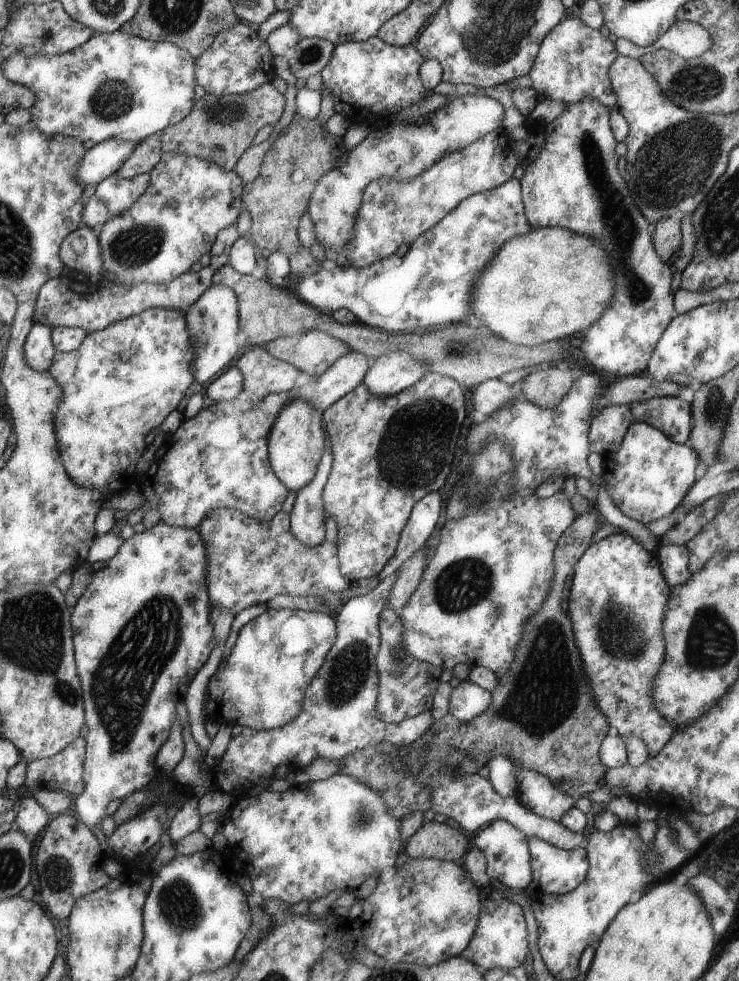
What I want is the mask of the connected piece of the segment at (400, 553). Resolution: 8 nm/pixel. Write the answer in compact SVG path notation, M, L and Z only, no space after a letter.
M430 493L415 504L410 521L403 528L399 538L398 550L387 566L379 572L381 580L395 575L403 564L410 561L435 534L443 512L443 500L440 493Z

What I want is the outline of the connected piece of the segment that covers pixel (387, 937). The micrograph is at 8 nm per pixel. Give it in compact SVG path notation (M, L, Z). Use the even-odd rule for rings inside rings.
M408 857L388 882L379 881L363 904L362 939L386 961L437 965L460 953L476 936L481 892L455 861Z

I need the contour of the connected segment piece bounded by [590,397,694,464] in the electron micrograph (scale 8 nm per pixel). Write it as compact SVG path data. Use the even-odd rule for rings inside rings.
M654 397L647 401L630 404L609 404L594 414L590 428L591 452L600 454L604 464L614 460L619 446L634 423L646 423L667 434L673 441L684 444L693 427L694 418L690 418L690 406L680 398Z

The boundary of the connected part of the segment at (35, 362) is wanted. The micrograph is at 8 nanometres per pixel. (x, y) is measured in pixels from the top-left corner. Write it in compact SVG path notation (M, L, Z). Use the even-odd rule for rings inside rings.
M35 323L23 346L27 363L38 372L48 372L57 353L51 339L51 330L49 326Z

